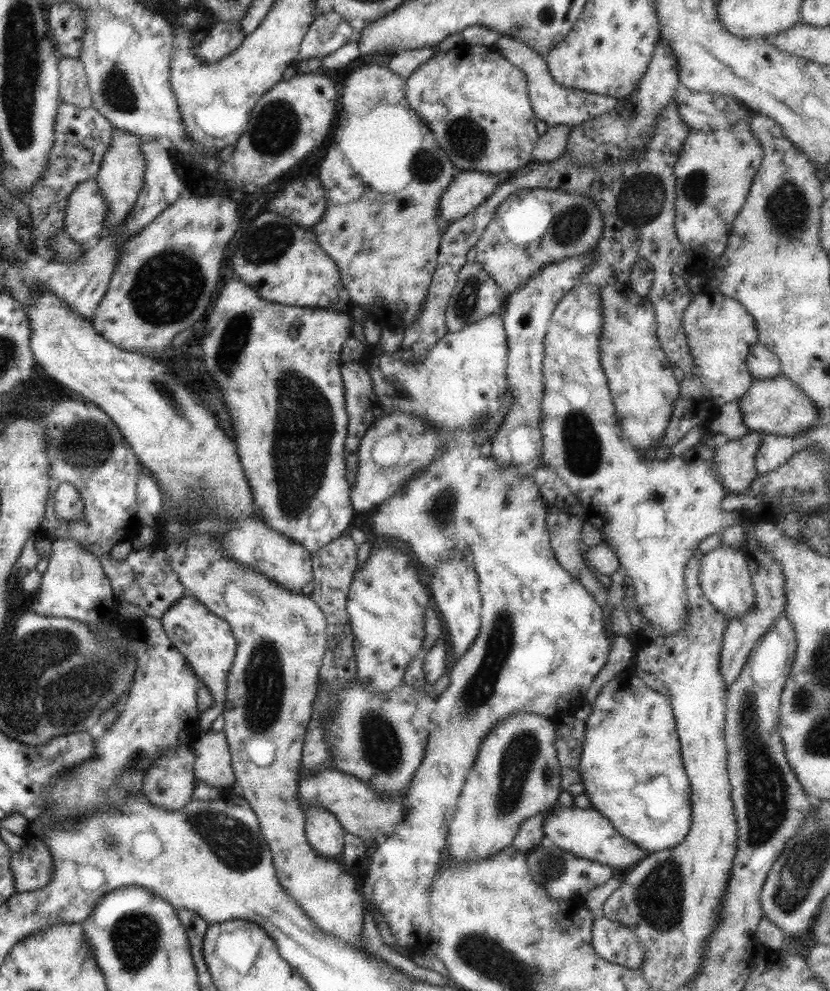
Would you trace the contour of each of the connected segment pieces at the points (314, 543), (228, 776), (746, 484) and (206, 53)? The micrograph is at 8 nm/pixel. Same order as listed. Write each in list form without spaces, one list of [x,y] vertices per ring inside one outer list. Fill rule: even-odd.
[[[235,278],[224,285],[214,302],[214,308],[210,309],[206,317],[206,328],[204,328],[204,338],[202,338],[204,368],[208,370],[210,378],[214,380],[224,396],[224,404],[228,408],[232,428],[236,432],[238,456],[251,489],[253,502],[259,512],[262,512],[261,519],[271,526],[272,530],[291,538],[294,543],[302,545],[308,553],[312,554],[347,533],[350,529],[352,516],[356,512],[349,495],[352,484],[346,480],[345,440],[349,416],[345,407],[345,386],[341,377],[341,350],[346,340],[351,336],[350,328],[353,324],[353,317],[325,308],[294,306],[294,310],[290,310],[290,318],[284,318],[282,305],[262,298],[251,286]]]
[[[199,731],[193,751],[195,779],[227,792],[235,783],[235,776],[224,731]]]
[[[746,429],[740,440],[719,442],[711,460],[719,481],[730,493],[745,493],[758,477],[755,458],[764,432]]]
[[[218,21],[208,30],[207,36],[197,46],[195,54],[206,63],[214,63],[236,50],[245,38],[239,21]]]

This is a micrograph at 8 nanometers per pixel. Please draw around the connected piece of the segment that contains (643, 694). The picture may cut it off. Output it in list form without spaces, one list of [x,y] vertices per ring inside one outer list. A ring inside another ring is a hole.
[[[622,670],[619,673],[599,690],[591,704],[592,712],[584,722],[585,737],[578,763],[585,788],[583,794],[590,800],[590,807],[606,817],[624,838],[650,853],[660,852],[678,846],[690,832],[691,783],[683,765],[670,701],[658,691],[648,688],[636,676],[626,676]],[[656,776],[668,776],[670,788],[662,788],[666,798],[660,798],[668,810],[662,812],[676,812],[678,808],[678,822],[654,822],[654,818],[646,812],[648,806],[634,794],[634,786],[648,784]],[[670,792],[674,798],[668,798]]]

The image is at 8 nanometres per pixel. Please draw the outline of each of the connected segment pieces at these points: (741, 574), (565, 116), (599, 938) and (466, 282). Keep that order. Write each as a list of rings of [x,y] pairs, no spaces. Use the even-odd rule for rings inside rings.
[[[721,544],[708,554],[700,554],[700,575],[698,580],[703,594],[726,620],[734,616],[748,615],[754,607],[755,592],[752,588],[750,570],[746,563],[746,554],[734,546]]]
[[[501,35],[493,46],[506,58],[507,62],[510,62],[513,66],[522,70],[527,81],[529,100],[532,104],[535,117],[546,125],[580,126],[582,122],[590,120],[593,116],[609,113],[612,109],[621,106],[622,100],[558,85],[558,83],[554,81],[554,77],[550,75],[550,71],[548,71],[546,60],[535,50],[526,46],[526,43],[520,42],[512,37],[507,37],[506,35]]]
[[[604,916],[593,919],[592,946],[598,956],[608,962],[640,969],[645,959],[645,948],[627,927]]]
[[[475,261],[466,262],[457,274],[457,283],[446,305],[445,323],[448,333],[458,332],[469,324],[474,324],[487,316],[498,314],[504,309],[504,302],[508,296],[503,292],[490,275]]]

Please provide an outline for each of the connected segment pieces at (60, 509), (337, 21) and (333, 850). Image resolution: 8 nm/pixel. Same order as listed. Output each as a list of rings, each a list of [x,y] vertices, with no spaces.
[[[70,482],[59,484],[54,494],[53,510],[56,518],[66,524],[80,522],[83,519],[83,500],[79,490]]]
[[[327,12],[316,16],[302,39],[299,58],[319,58],[332,54],[348,40],[354,38],[354,30],[337,12]]]
[[[306,806],[305,835],[308,844],[327,858],[339,858],[343,851],[345,830],[327,808]]]

